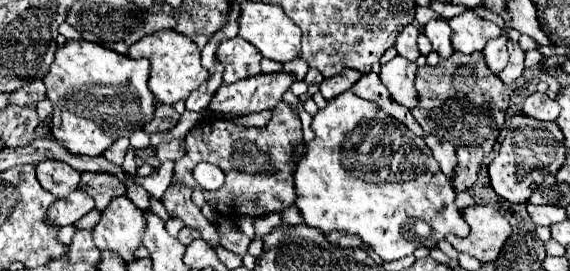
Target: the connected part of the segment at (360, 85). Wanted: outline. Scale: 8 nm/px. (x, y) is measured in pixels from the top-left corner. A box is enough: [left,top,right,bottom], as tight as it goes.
[351,73,403,119]

